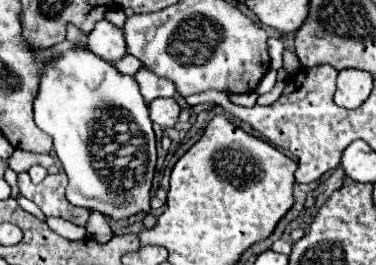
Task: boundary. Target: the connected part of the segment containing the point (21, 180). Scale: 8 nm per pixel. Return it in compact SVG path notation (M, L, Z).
M20 172L18 174L18 188L20 192L30 198L34 204L38 204L38 208L46 214L46 216L58 216L64 220L70 220L74 224L86 226L90 210L82 210L78 206L70 206L70 202L66 202L66 174L58 172L58 174L48 174L40 184L34 184L30 180L28 172Z

